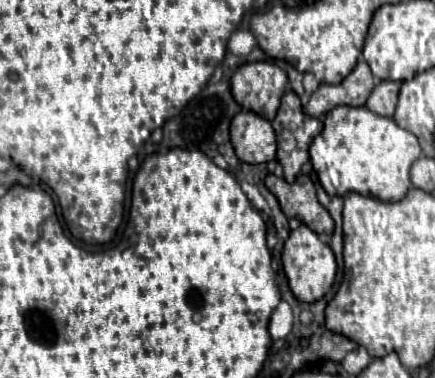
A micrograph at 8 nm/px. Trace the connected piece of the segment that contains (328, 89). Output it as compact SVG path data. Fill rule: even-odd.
M365 59L357 61L357 67L339 83L339 85L319 85L319 89L311 95L309 103L305 105L305 113L311 117L321 117L337 105L351 105L361 107L365 105L375 81L371 69L367 67Z

